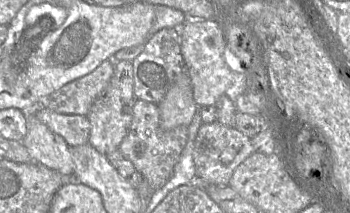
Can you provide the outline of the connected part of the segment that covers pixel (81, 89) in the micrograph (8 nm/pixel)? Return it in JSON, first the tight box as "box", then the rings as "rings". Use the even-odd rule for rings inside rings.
{"box":[41,60,114,116],"rings":[[[113,60],[103,61],[91,73],[50,94],[41,106],[61,114],[87,116],[93,102],[108,86],[114,73],[114,65]]]}

